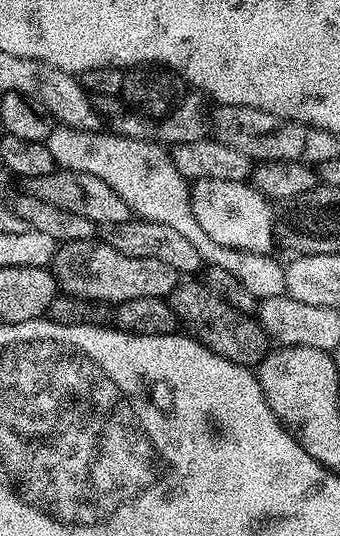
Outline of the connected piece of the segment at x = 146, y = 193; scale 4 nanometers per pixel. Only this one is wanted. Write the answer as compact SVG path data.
M65 125L54 127L47 143L60 169L89 173L103 179L127 202L134 217L173 227L191 242L191 246L195 246L206 265L227 270L258 301L286 295L285 264L282 261L272 260L272 255L263 252L244 252L225 246L215 242L215 238L203 230L199 218L193 213L190 181L175 170L172 155L162 145L151 140L123 139L113 132L85 132Z

